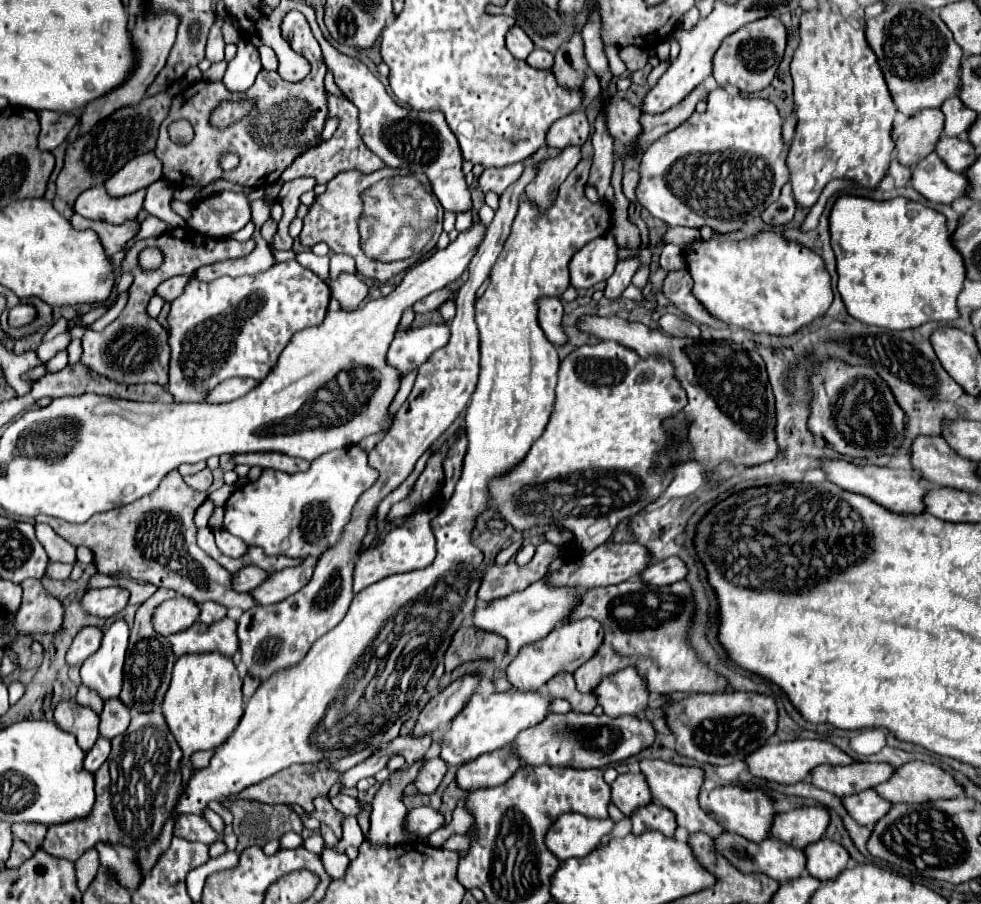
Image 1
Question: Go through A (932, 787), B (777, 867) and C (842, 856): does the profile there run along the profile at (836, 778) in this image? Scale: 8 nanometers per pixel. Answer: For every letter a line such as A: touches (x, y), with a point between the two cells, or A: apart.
A: touches (887, 781)
B: apart
C: apart

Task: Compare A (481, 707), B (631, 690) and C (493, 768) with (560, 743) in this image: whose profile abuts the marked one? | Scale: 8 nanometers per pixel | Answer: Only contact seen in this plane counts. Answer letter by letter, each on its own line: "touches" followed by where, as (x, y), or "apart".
A: touches (531, 726)
B: touches (623, 715)
C: touches (517, 754)

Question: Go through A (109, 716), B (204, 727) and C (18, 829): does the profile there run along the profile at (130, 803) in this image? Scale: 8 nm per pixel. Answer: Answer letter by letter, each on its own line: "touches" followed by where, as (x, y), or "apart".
A: touches (125, 729)
B: touches (173, 734)
C: touches (44, 836)

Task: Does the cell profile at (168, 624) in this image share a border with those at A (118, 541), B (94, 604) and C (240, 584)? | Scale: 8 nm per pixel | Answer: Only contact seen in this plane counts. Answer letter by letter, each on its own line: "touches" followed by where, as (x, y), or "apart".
A: touches (190, 598)
B: apart
C: apart

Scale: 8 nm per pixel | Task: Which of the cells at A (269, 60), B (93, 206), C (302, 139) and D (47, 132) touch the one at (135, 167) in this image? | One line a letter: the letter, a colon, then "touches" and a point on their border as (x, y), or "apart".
A: apart
B: touches (121, 196)
C: touches (160, 163)
D: apart

